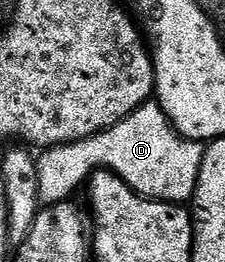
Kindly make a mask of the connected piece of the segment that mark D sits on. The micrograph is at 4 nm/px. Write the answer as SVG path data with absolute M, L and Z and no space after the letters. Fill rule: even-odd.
M152 100L94 138L40 149L35 159L39 201L43 206L72 201L75 193L88 185L92 174L111 170L129 184L134 194L152 202L187 204L195 196L204 149L204 143L180 136L158 101Z

